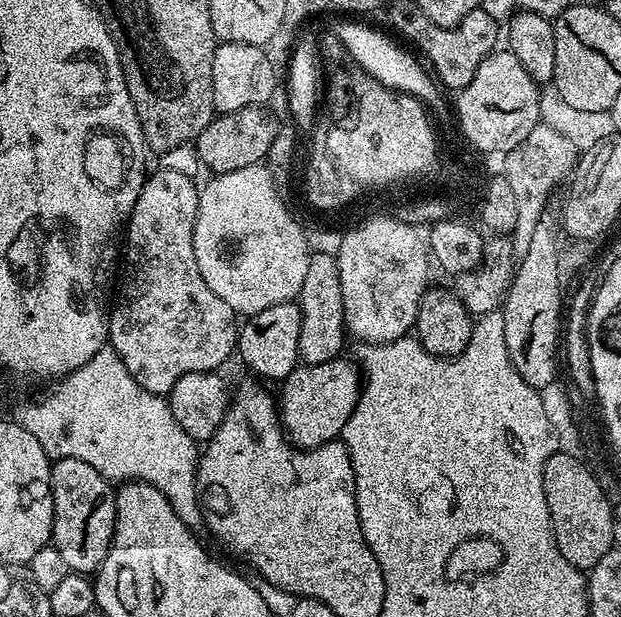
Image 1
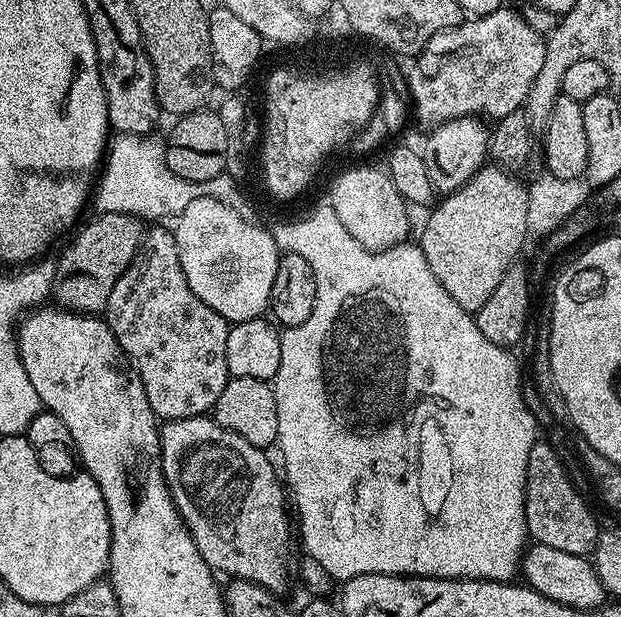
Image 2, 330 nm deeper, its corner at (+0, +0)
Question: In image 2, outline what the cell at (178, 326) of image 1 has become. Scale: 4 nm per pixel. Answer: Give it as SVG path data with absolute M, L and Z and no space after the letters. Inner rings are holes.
M164 226L153 227L156 229L153 232L151 229L145 235L143 244L136 251L136 257L122 278L114 282L106 319L118 346L140 376L146 398L150 402L150 410L161 421L167 422L202 416L215 409L218 394L222 394L230 379L226 366L226 338L230 324L214 310L210 310L206 302L199 300L194 290L190 290L186 274L182 274L182 262L178 262L176 237L169 229L167 232L160 227Z

